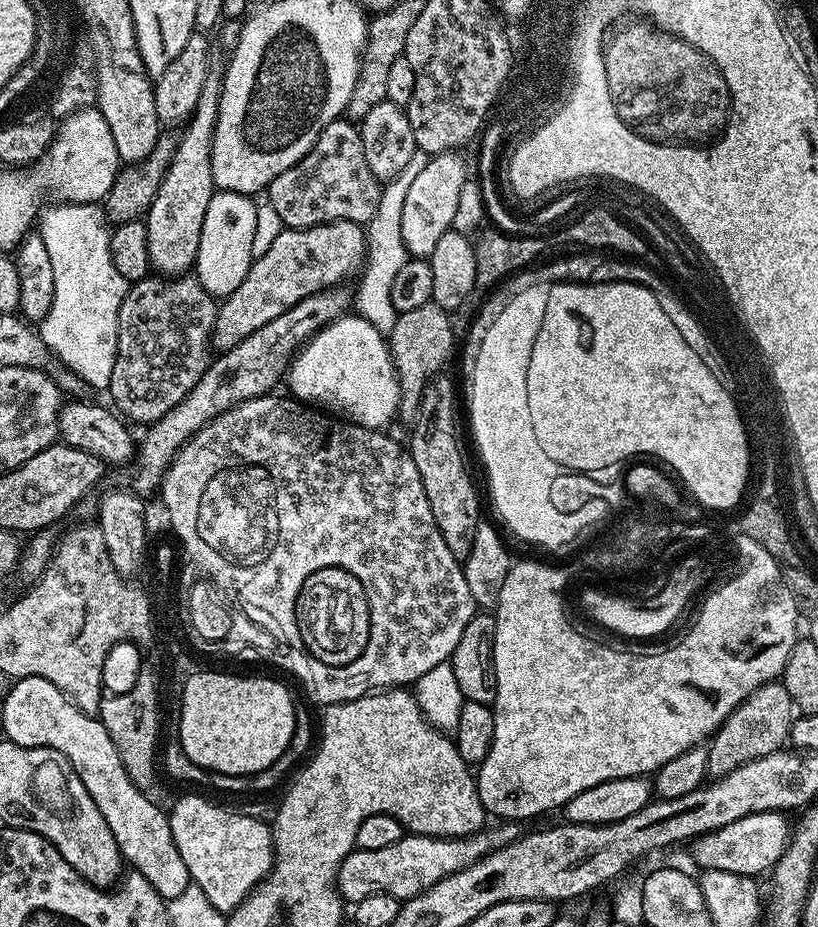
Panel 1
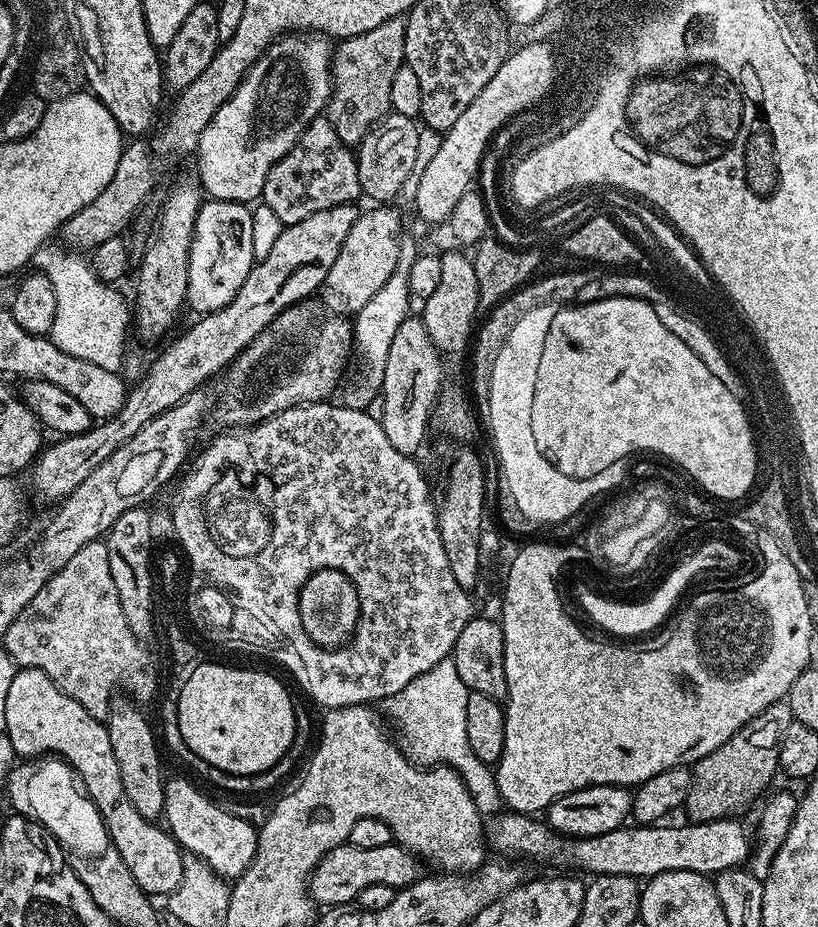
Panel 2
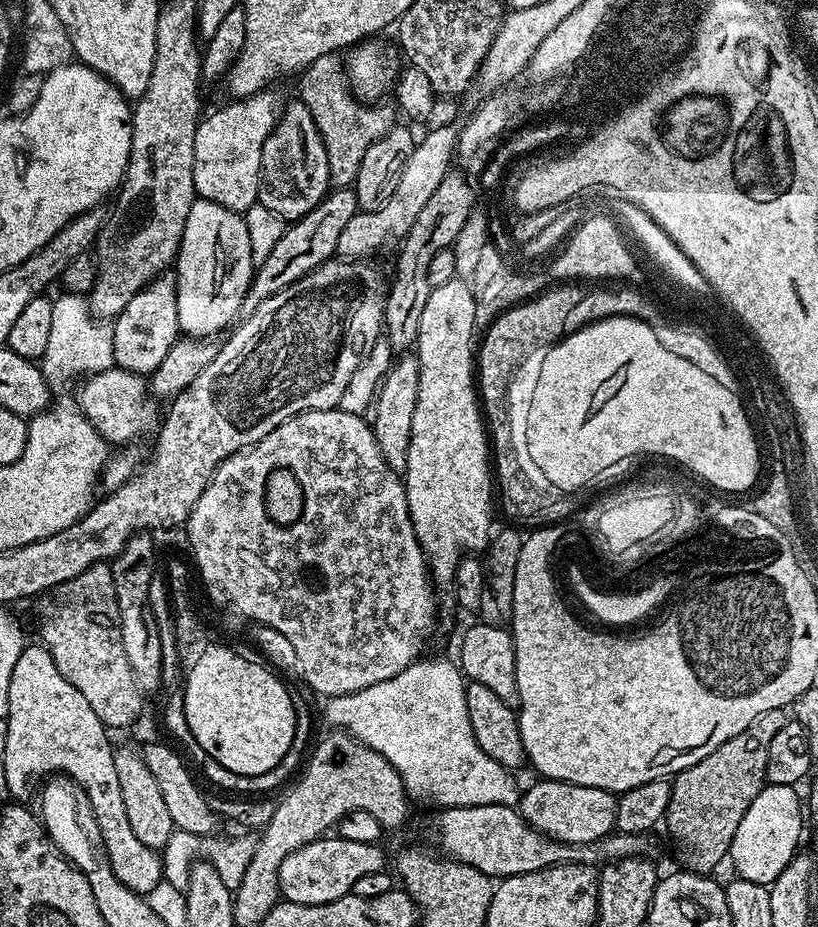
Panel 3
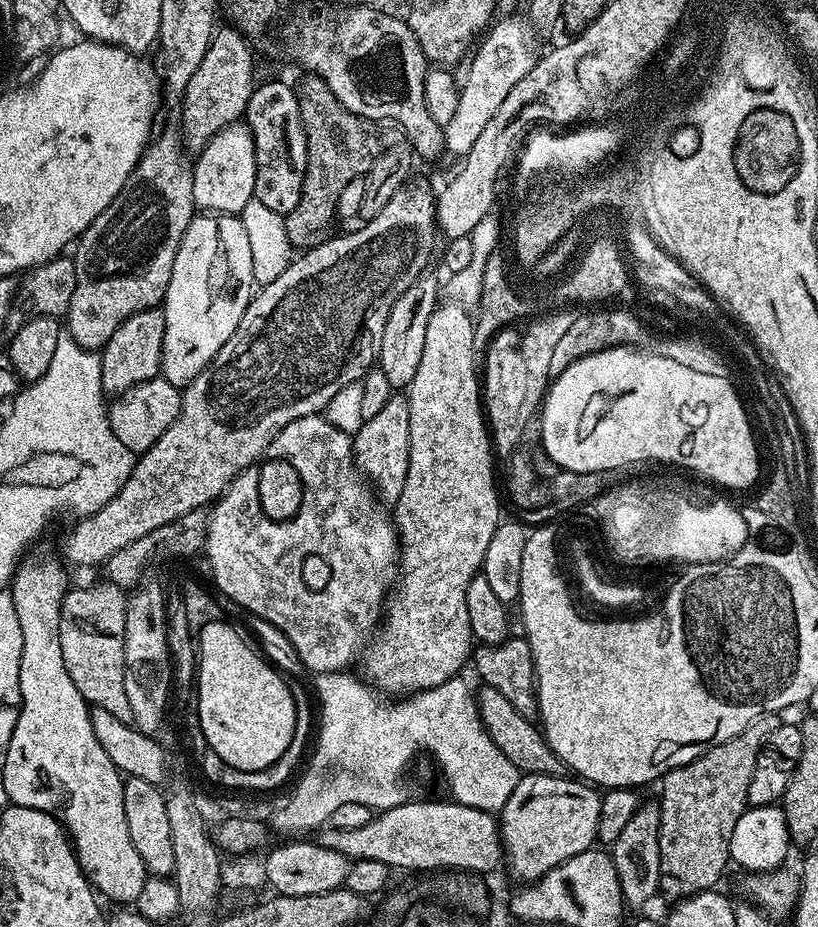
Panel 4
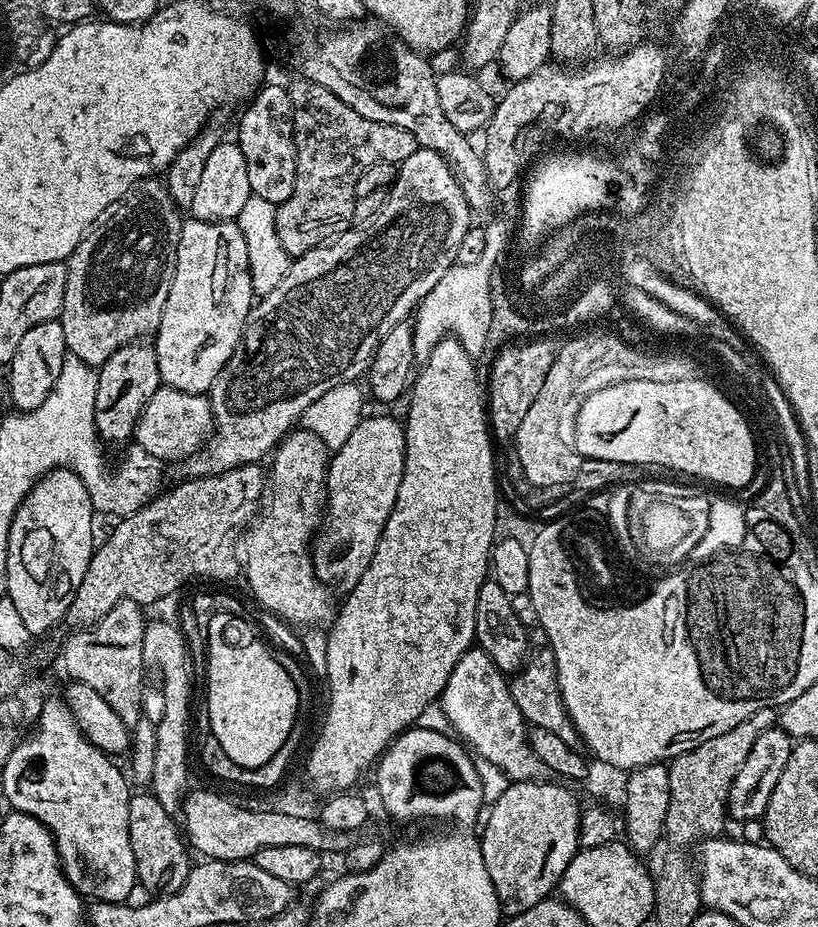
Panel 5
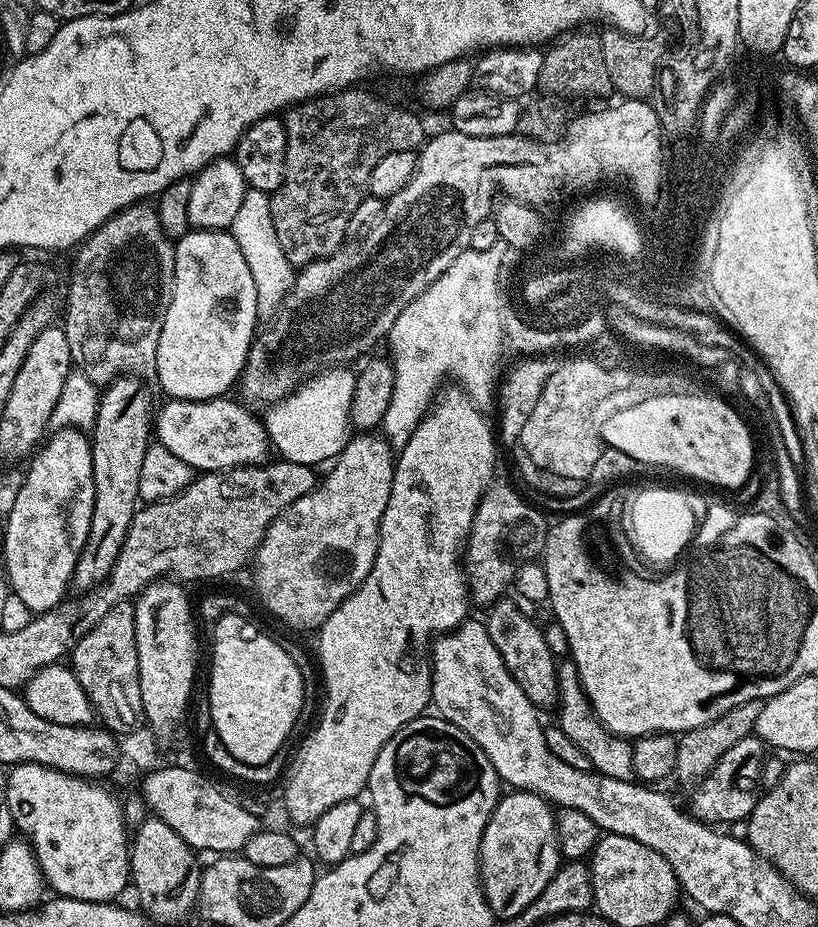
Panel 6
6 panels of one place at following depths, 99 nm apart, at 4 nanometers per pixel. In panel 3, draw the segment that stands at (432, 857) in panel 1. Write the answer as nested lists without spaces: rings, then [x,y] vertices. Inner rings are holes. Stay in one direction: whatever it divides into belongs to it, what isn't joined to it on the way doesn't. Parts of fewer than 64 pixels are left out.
[[[328,834],[294,850],[278,870],[281,897],[295,904],[325,904],[349,895],[358,878],[385,871],[380,847],[379,843],[350,842],[339,834]]]

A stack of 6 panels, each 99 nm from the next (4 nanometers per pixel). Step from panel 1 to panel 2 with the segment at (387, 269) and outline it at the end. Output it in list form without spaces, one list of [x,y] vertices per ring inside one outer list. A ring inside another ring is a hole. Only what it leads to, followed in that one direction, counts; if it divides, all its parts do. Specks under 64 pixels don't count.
[[[407,238],[401,239],[396,272],[390,274],[390,278],[386,278],[386,282],[378,290],[378,294],[374,294],[374,298],[370,298],[370,302],[366,302],[366,306],[362,306],[362,310],[355,313],[356,324],[351,325],[351,330],[355,351],[357,353],[360,351],[360,385],[357,388],[345,390],[344,400],[342,399],[343,407],[368,410],[377,403],[382,378],[386,374],[386,357],[390,354],[390,341],[394,338],[398,326],[402,326],[402,322],[410,315],[408,275],[410,274],[410,266],[415,262],[417,255],[418,249]]]

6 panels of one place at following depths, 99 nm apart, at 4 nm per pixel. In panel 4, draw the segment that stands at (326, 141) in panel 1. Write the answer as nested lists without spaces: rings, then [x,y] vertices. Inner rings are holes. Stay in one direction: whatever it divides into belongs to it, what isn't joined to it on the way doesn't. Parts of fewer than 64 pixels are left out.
[[[284,80],[257,83],[250,94],[250,102],[246,106],[243,119],[254,138],[254,198],[274,210],[274,214],[288,216],[302,198],[308,161],[306,130],[302,126],[302,110],[298,110],[295,87]]]

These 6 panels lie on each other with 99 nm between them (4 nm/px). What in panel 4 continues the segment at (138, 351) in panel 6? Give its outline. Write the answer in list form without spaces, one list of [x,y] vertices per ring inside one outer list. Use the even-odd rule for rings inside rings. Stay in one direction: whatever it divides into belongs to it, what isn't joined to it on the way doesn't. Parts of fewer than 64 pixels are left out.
[[[172,128],[166,129],[160,137],[157,135],[144,149],[142,158],[134,166],[118,198],[114,198],[114,202],[110,202],[110,206],[106,206],[106,210],[94,218],[92,225],[81,234],[75,245],[77,282],[66,313],[66,332],[74,338],[74,342],[78,342],[78,346],[103,349],[104,344],[110,342],[114,330],[118,330],[126,318],[147,308],[160,308],[163,305],[182,234],[186,234],[197,211],[192,181],[193,161],[182,147],[181,133]]]

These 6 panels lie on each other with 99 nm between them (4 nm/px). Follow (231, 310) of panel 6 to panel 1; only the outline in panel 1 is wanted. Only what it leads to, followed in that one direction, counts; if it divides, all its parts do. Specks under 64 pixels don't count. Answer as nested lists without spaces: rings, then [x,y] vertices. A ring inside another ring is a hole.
[[[215,191],[210,198],[210,206],[206,206],[206,219],[202,222],[202,242],[198,242],[198,254],[196,255],[196,263],[194,265],[194,276],[200,281],[200,284],[215,298],[227,298],[231,292],[238,290],[238,286],[242,286],[242,282],[246,278],[246,274],[250,270],[253,262],[254,250],[254,226],[256,224],[256,205],[257,201],[252,196],[243,196],[237,192]]]

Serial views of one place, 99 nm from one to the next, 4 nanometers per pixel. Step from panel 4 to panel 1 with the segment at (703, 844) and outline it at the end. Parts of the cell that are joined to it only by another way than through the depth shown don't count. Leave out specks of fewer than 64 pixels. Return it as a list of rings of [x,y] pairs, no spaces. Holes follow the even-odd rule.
[[[782,682],[758,686],[758,690],[754,690],[754,694],[750,694],[730,713],[724,719],[722,727],[711,737],[710,743],[707,745],[709,773],[713,777],[719,778],[746,762],[754,762],[766,754],[781,751],[789,743],[788,731],[792,729],[793,719],[794,705],[786,686]]]

